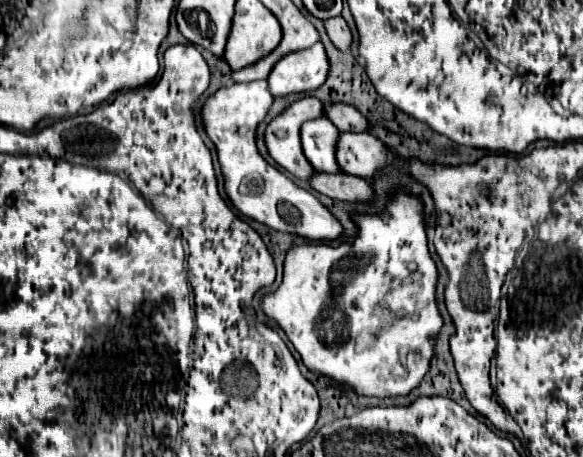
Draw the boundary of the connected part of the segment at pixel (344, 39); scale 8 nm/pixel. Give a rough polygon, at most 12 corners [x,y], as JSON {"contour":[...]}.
{"contour":[[344,17],[324,21],[332,43],[350,49],[350,27]]}

